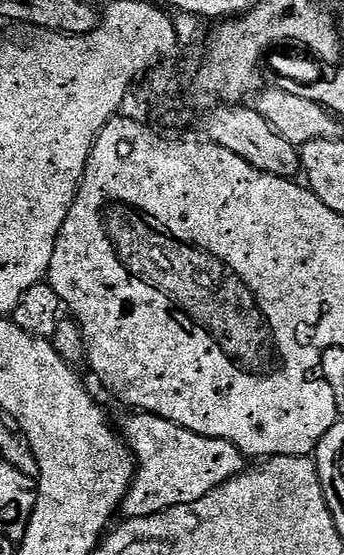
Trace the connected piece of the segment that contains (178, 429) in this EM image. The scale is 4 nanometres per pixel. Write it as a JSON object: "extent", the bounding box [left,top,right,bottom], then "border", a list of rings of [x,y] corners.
{"extent":[121,413,245,520],"border":[[[131,413],[121,426],[121,435],[131,453],[135,457],[135,480],[127,491],[121,504],[121,515],[124,520],[149,517],[167,510],[168,507],[177,505],[189,505],[196,503],[205,493],[217,489],[225,481],[229,481],[235,475],[243,474],[245,470],[245,456],[243,452],[229,441],[214,439],[193,433],[173,421],[165,421],[165,417],[157,417],[146,413]]]}

